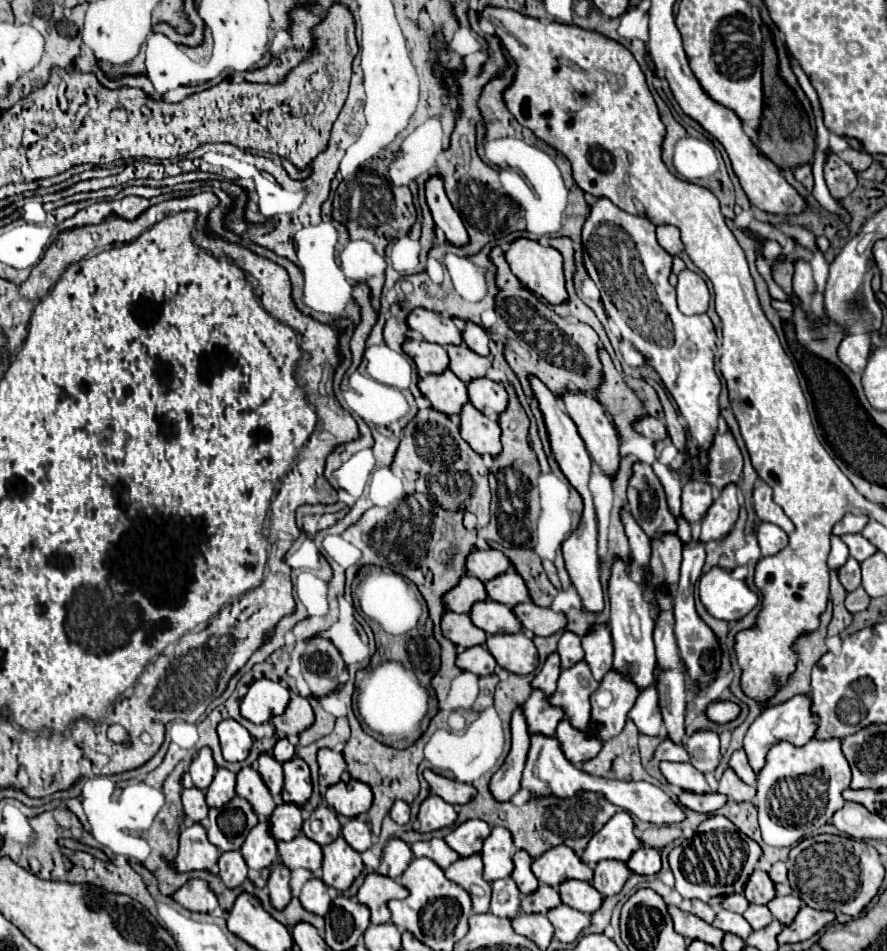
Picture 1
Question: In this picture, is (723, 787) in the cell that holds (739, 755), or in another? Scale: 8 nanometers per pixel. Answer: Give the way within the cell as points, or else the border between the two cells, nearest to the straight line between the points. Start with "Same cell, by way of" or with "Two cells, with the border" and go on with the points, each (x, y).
Two cells, with the border (729, 767), (746, 784), (757, 787)

